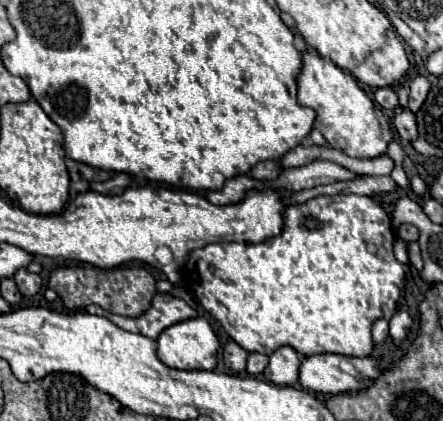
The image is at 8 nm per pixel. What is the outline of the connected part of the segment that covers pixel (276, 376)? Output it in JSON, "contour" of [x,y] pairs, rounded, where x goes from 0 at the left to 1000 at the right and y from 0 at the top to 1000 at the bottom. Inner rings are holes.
{"contour":[[[630,824],[607,848],[607,867],[594,881],[594,895],[625,914],[666,914],[675,900],[679,848],[661,824]]]}

